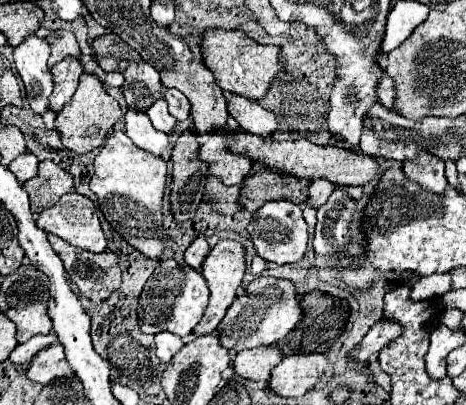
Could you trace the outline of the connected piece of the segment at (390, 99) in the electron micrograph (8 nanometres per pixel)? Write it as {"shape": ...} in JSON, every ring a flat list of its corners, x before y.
{"shape":[[381,71,381,79,377,83,377,99,389,109,389,111,397,111,395,109,395,81]]}

